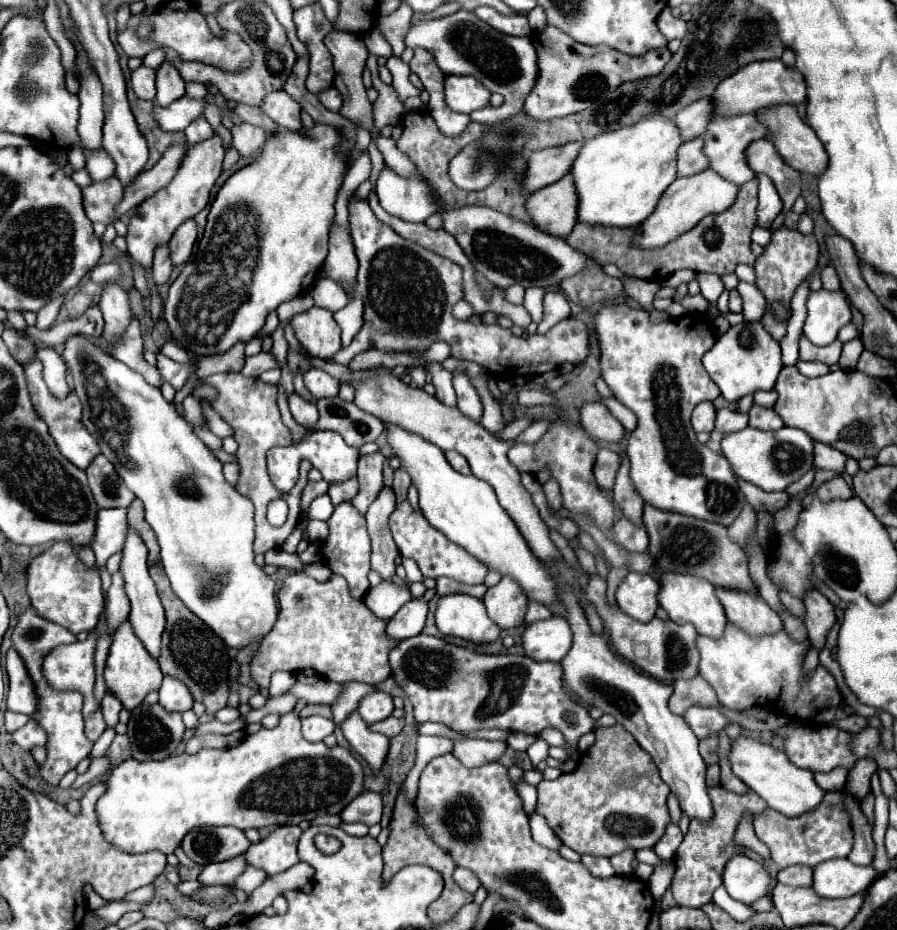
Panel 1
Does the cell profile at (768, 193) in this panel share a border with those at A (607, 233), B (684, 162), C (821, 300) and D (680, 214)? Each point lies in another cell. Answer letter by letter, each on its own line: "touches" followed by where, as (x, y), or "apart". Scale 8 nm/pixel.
A: touches (757, 201)
B: apart
C: apart
D: apart

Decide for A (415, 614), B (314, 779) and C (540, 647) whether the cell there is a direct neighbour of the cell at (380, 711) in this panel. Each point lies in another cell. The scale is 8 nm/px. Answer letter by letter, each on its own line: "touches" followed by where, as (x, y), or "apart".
A: apart
B: apart
C: apart

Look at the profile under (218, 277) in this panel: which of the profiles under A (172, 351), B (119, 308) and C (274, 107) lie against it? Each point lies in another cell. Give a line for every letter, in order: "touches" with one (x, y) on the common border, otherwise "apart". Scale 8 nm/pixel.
A: touches (181, 346)
B: apart
C: touches (289, 128)

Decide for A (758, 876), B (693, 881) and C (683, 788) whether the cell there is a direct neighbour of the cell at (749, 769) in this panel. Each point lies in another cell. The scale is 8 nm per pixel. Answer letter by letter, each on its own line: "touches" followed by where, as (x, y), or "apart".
A: apart
B: touches (760, 797)
C: apart

